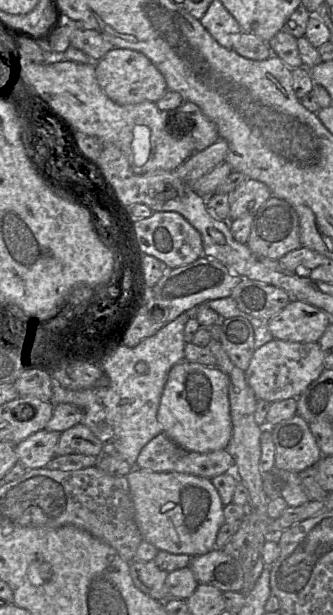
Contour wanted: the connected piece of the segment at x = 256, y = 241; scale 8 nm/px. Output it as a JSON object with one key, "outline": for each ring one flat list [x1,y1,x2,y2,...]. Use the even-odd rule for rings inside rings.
{"outline":[[271,196,253,215,246,245,253,253,272,260,300,248,296,211,285,200]]}

